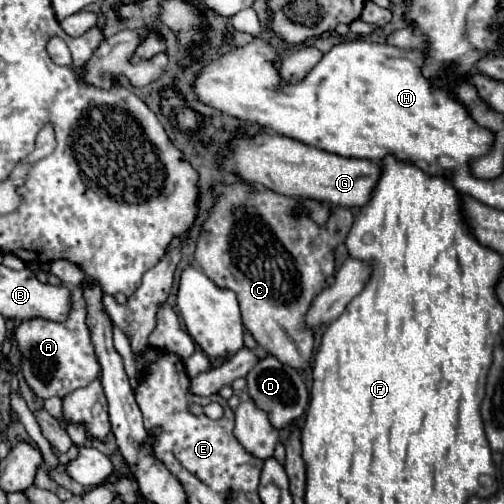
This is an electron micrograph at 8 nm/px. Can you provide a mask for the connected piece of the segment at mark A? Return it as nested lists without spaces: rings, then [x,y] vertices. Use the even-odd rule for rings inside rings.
[[[72,309],[64,323],[46,319],[28,319],[14,331],[22,355],[22,373],[30,389],[42,397],[64,397],[80,387],[90,385],[100,375],[100,365],[94,355],[90,331],[86,327],[86,309]]]

